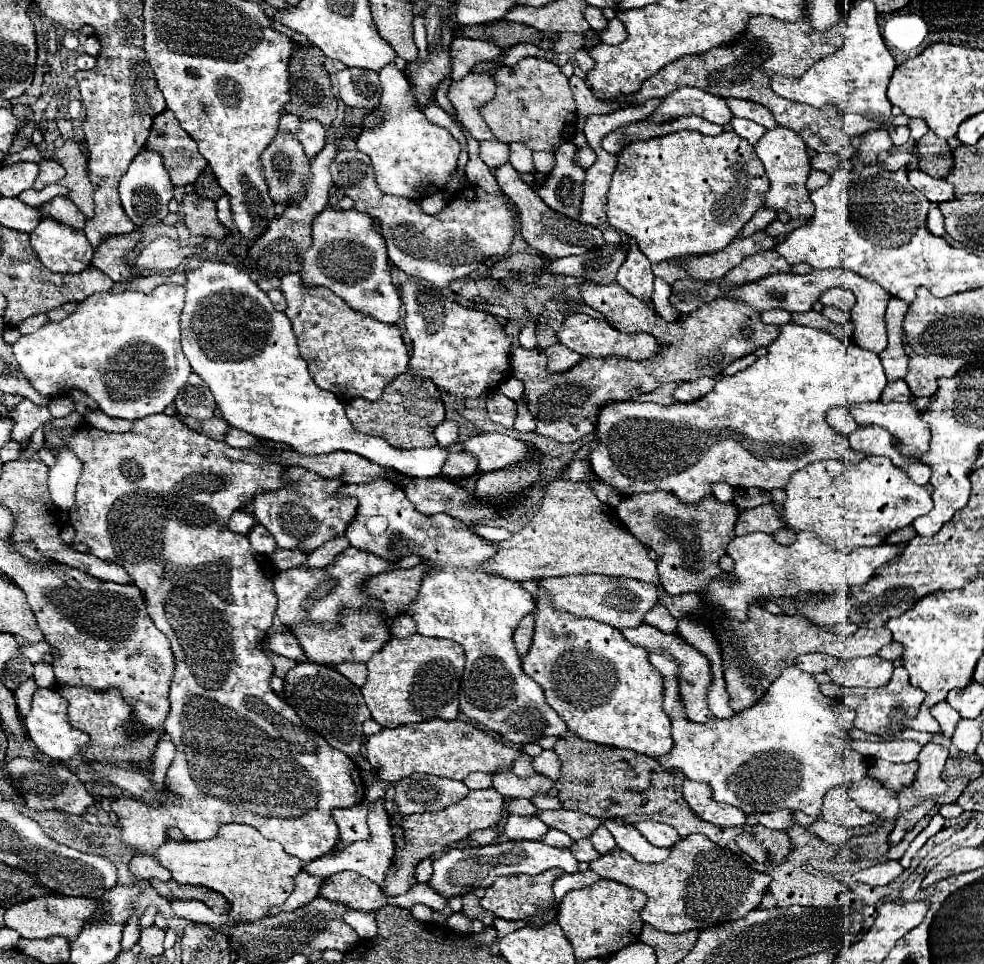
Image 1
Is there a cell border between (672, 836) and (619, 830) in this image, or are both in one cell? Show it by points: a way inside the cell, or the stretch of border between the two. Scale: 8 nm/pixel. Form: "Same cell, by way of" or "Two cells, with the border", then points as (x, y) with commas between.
Two cells, with the border (633, 825), (650, 843), (652, 843), (652, 845), (657, 845), (659, 848), (672, 848)

